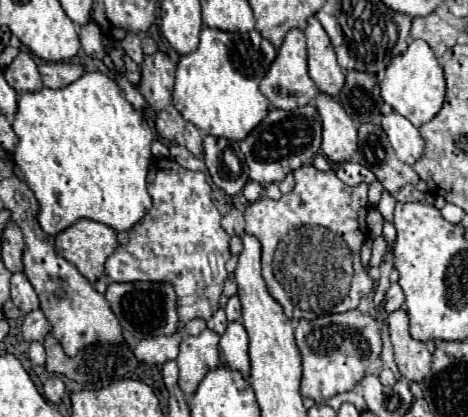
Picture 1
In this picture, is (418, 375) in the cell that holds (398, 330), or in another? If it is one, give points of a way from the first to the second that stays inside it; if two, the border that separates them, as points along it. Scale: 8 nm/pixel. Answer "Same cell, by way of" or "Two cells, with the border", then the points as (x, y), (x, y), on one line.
Same cell, by way of (414, 370)

